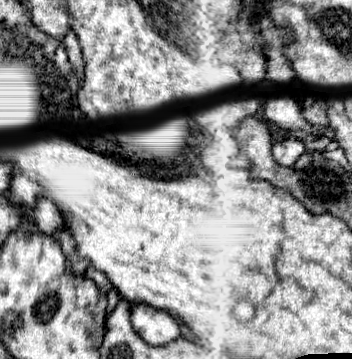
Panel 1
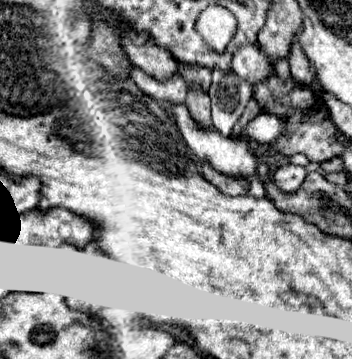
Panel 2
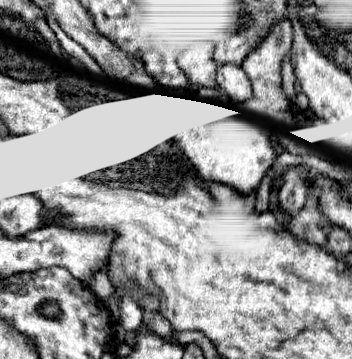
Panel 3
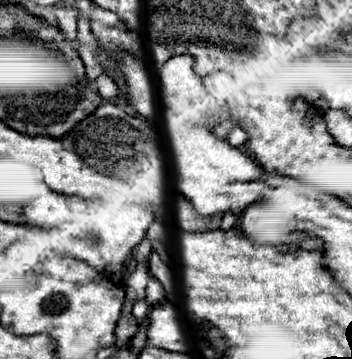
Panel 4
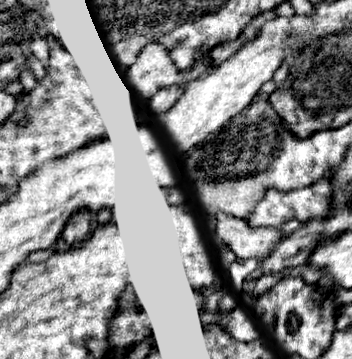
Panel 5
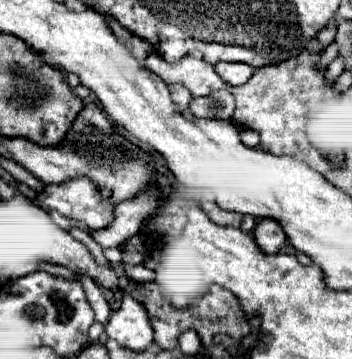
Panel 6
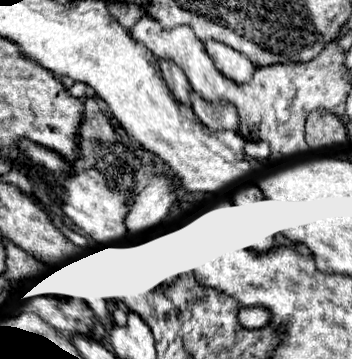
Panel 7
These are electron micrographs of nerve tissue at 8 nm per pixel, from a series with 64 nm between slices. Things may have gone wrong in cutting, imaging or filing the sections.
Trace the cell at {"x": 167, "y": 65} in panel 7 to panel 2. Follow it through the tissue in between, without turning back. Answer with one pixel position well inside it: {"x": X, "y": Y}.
{"x": 199, "y": 105}

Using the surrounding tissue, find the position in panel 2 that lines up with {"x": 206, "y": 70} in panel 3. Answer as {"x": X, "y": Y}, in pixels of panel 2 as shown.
{"x": 220, "y": 41}

